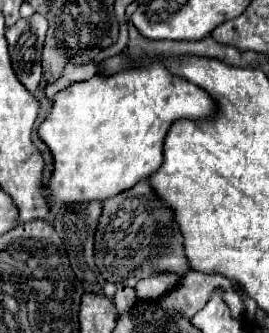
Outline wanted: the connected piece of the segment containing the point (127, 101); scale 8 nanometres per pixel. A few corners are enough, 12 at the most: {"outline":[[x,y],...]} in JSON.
{"outline":[[161,61],[59,91],[51,205],[105,201],[215,101]]}

